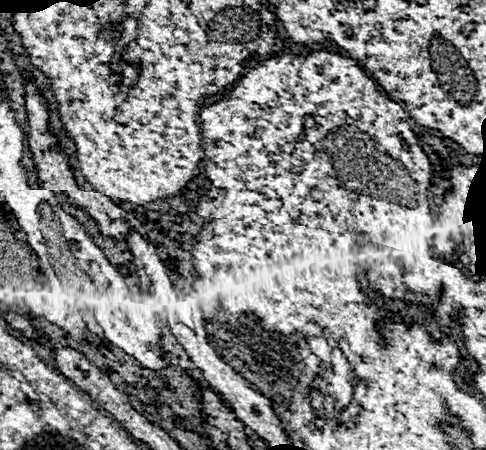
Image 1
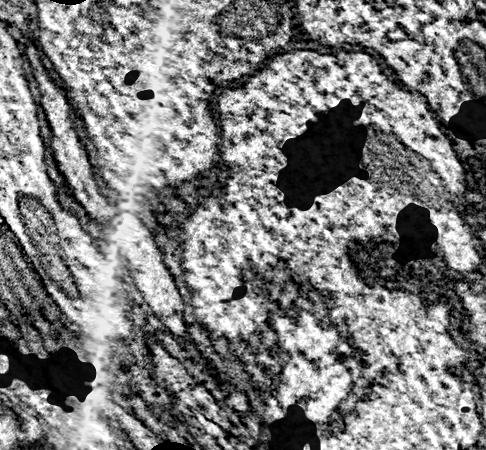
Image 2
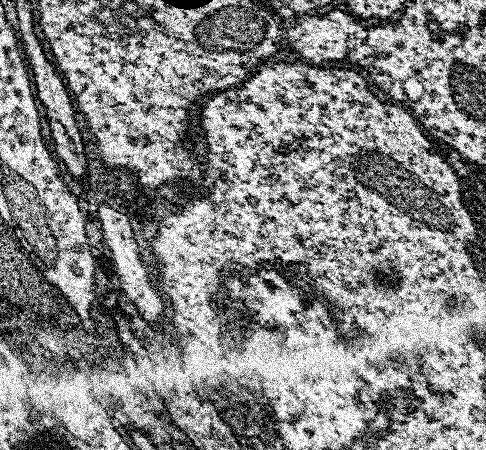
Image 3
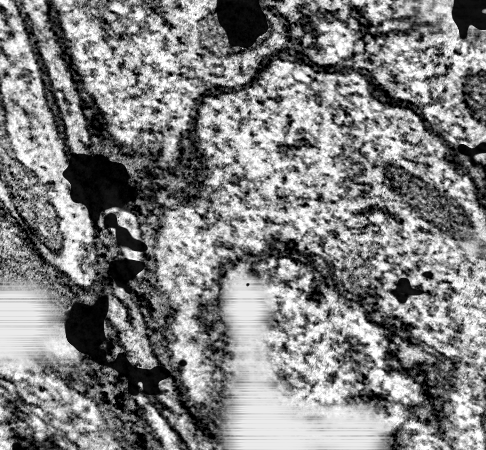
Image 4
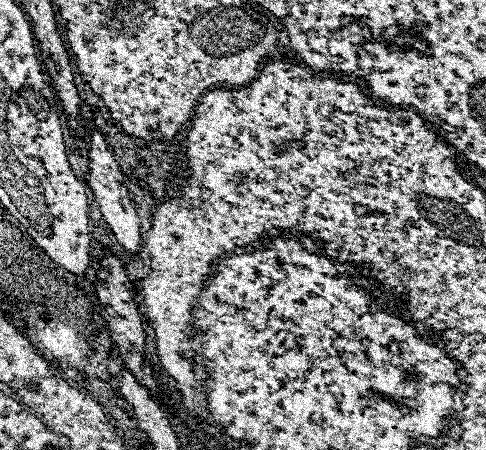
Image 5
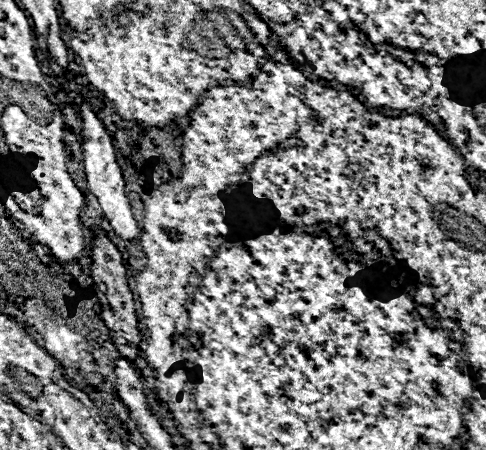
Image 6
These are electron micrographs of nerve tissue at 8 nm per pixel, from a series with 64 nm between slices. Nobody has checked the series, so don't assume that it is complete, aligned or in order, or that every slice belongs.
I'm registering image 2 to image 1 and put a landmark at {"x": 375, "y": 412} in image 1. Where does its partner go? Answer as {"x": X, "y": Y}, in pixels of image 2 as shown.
{"x": 360, "y": 401}

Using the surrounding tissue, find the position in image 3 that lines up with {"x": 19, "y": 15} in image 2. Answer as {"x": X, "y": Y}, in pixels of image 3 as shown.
{"x": 13, "y": 6}

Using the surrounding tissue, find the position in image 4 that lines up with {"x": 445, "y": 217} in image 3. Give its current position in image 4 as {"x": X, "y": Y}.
{"x": 454, "y": 216}

